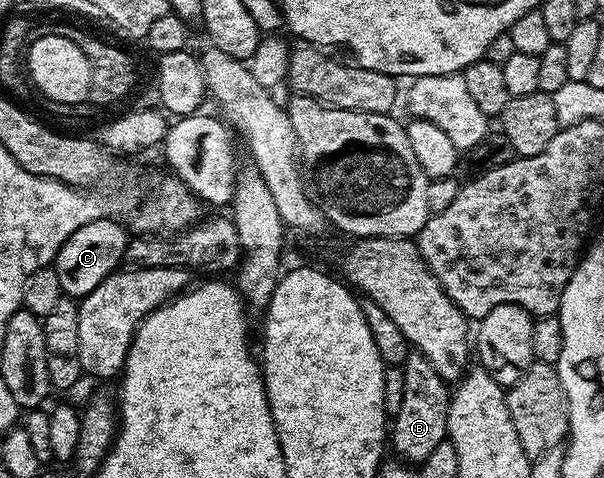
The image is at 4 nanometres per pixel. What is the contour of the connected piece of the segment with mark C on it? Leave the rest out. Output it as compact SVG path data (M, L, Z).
M104 216L98 221L79 227L79 231L75 231L75 235L71 235L67 243L59 247L51 267L55 275L59 275L59 287L64 296L74 299L86 297L91 291L95 291L95 287L99 287L99 283L103 283L103 279L118 272L119 266L124 262L126 226L120 220L117 220L118 222L109 220L108 216Z

